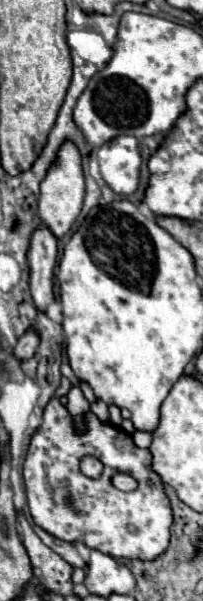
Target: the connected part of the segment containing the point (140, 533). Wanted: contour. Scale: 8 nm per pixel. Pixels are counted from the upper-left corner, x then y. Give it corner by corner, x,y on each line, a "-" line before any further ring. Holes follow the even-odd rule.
52,398
52,400
48,402
48,406
44,408
44,422
42,422
40,430
34,434
32,442
30,442
30,450
28,450
26,464
24,464
24,486
26,486
28,508
30,508
32,520
34,520
40,528
44,528
46,532
50,532
52,536
56,536
56,538
60,538
60,540
66,540
66,542
84,542
88,548
100,550
100,552
104,552
104,554
108,554
108,556
114,556
114,558
154,560
156,556
160,556
160,554
168,548
168,540
170,540
170,524
172,524
172,508
170,508
170,502
168,502
168,498
166,498
166,494
164,494
164,490
162,490
162,482
160,482
160,478
158,478
158,476
150,470
150,452
148,452
148,450
144,450
144,448
134,446
132,436
128,436
124,430
118,430
118,428
114,428
114,426
110,426
110,424
102,424
102,422
100,422
100,420
98,420
92,412
88,412
88,414
86,414
86,426
88,426
88,428
86,428
86,432
84,432
84,434
78,434
78,432
76,432
76,428
74,428
74,424
72,424
72,418
70,418
68,410
66,410
66,408
58,402
58,398
-
86,454
96,456
96,458
104,464
104,470
102,470
100,478
96,478
96,480
86,478
86,476
80,472
80,460
82,460
-
116,472
130,474
130,476
138,482
138,488
136,488
134,492
120,492
120,490
116,490
116,488
112,486
112,482
110,482
110,478
112,478

